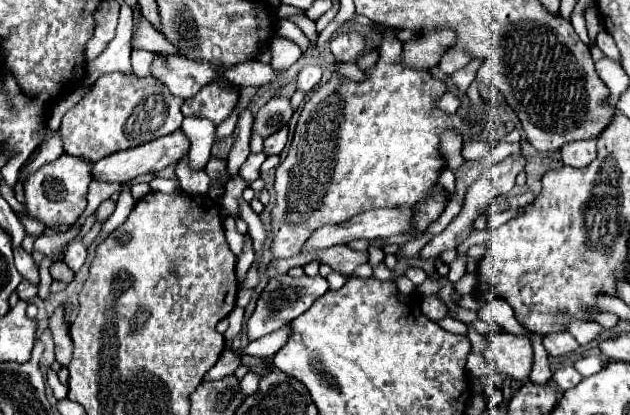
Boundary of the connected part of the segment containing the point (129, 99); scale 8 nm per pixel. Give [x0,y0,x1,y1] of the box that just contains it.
[59,72,183,162]

